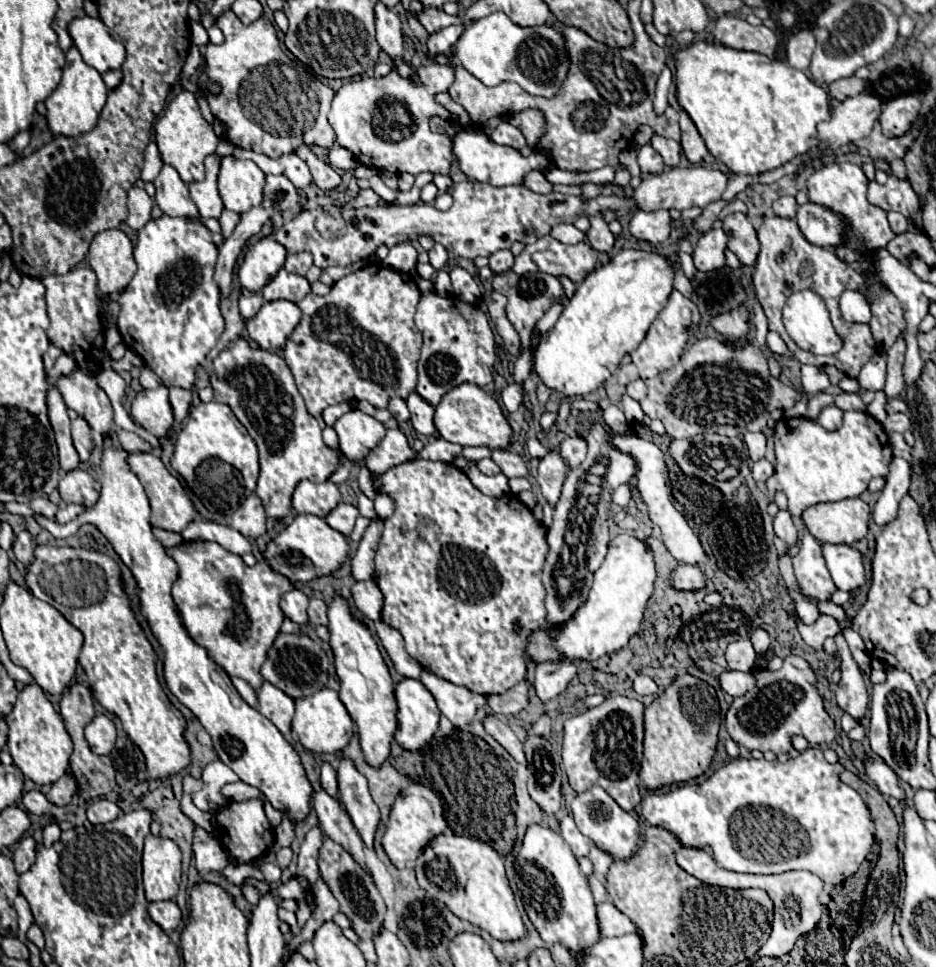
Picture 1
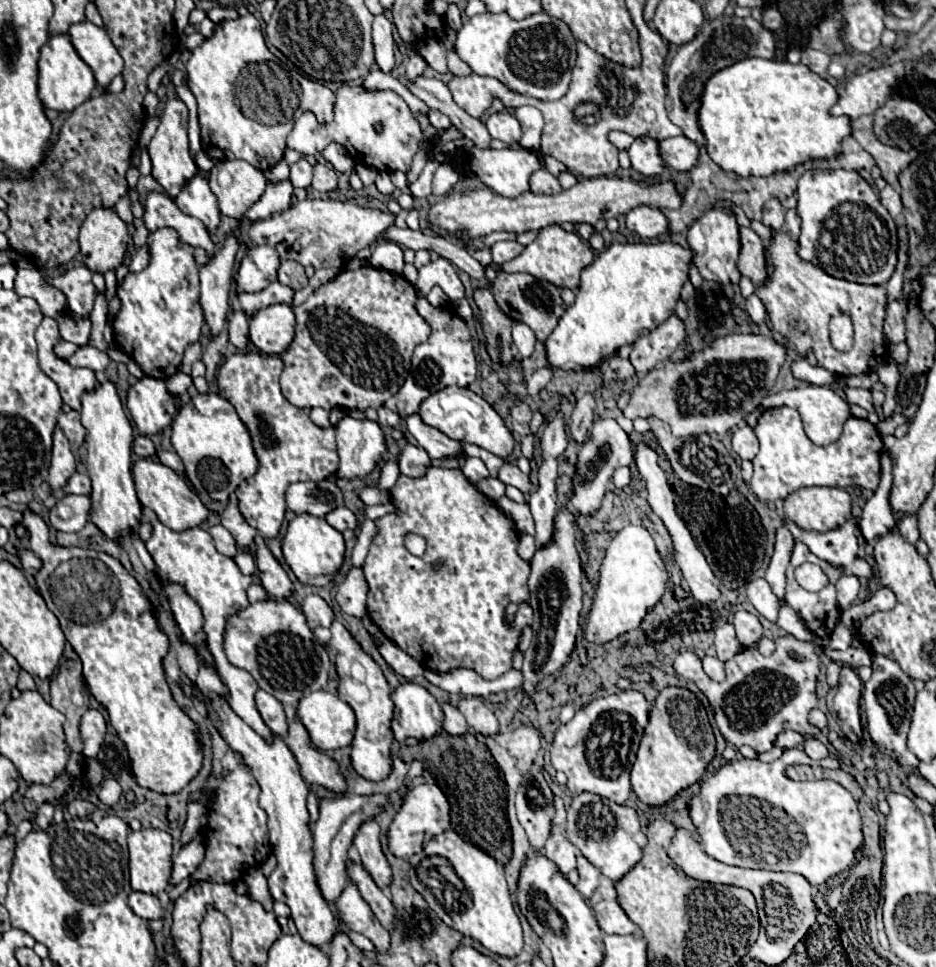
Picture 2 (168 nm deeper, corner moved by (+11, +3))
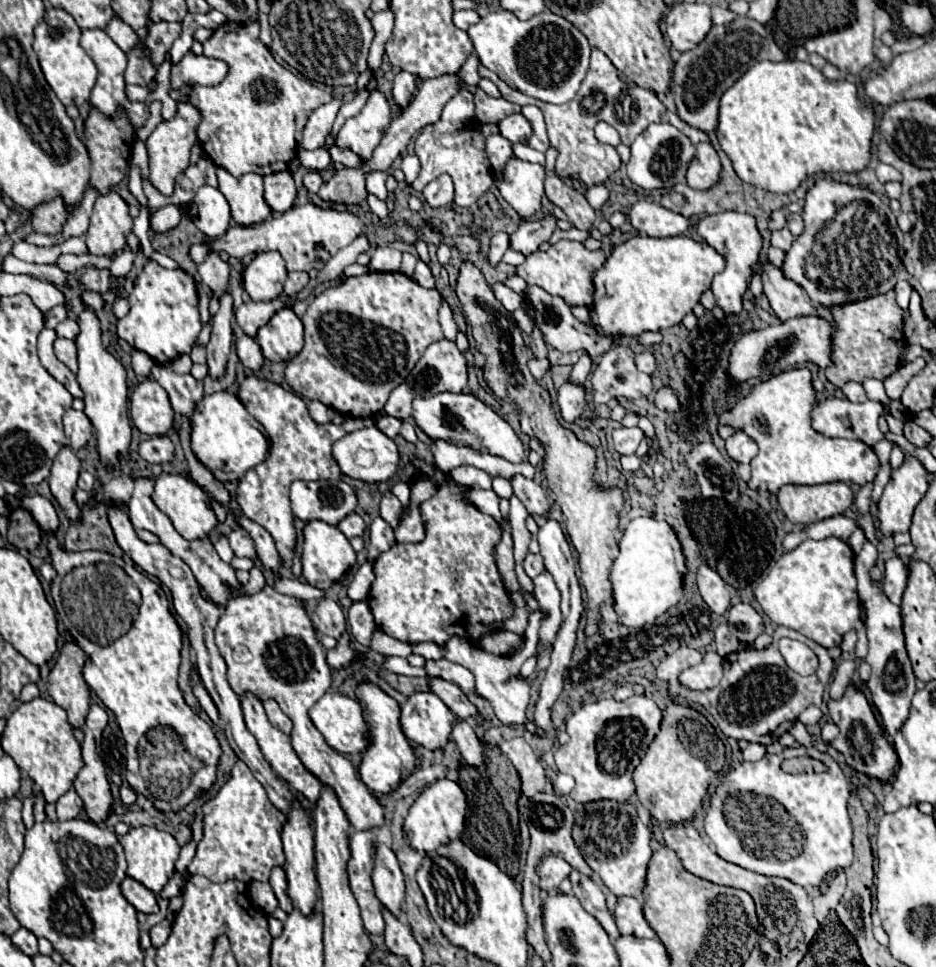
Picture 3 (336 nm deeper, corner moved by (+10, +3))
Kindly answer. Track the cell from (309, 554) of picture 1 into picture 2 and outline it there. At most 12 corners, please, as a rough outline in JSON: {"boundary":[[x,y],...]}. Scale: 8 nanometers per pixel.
{"boundary":[[297,514],[283,556],[297,580],[325,586],[341,568],[341,532]]}

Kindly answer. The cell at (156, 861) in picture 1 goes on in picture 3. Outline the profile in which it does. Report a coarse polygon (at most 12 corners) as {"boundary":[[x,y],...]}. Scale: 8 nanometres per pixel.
{"boundary":[[154,826],[120,836],[126,874],[158,894],[180,846]]}

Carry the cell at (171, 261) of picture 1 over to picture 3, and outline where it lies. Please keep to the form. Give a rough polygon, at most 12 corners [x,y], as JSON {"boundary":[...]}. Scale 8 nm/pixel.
{"boundary":[[148,260],[118,336],[158,364],[190,354],[196,282]]}

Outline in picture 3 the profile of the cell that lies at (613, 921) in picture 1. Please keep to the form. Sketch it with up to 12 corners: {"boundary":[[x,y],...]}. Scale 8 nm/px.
{"boundary":[[618,898],[616,926],[622,934],[656,938],[646,924],[642,900]]}

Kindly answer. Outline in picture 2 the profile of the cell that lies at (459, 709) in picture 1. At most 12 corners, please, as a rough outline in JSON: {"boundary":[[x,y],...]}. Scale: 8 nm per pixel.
{"boundary":[[449,702],[441,704],[443,730],[465,734],[465,716]]}

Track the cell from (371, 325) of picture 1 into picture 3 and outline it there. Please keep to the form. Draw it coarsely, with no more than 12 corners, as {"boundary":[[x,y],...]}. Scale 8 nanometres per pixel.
{"boundary":[[400,272],[310,302],[286,382],[372,418],[444,338]]}

